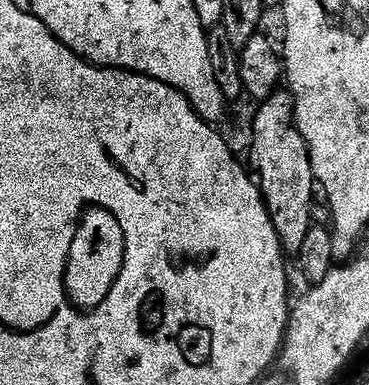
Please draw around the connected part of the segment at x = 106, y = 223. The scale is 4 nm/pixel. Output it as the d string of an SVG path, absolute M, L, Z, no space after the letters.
M90 202L88 206L88 218L78 224L80 232L74 232L76 239L70 240L66 256L70 256L70 274L68 274L68 288L64 294L70 294L70 302L74 304L74 310L82 312L100 303L110 288L114 288L115 281L120 275L120 262L112 254L107 254L108 242L112 242L119 236L123 241L127 237L127 231L114 229L114 219L111 215L111 207L106 207L98 202Z

